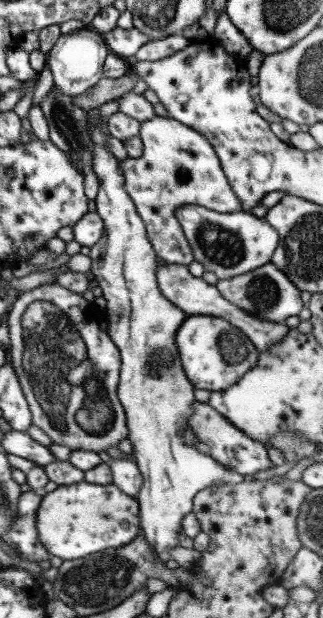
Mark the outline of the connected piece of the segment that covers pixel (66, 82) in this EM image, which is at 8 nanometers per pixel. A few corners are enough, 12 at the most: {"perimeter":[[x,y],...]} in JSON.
{"perimeter":[[91,25],[61,34],[47,56],[71,97],[103,77],[109,53]]}

